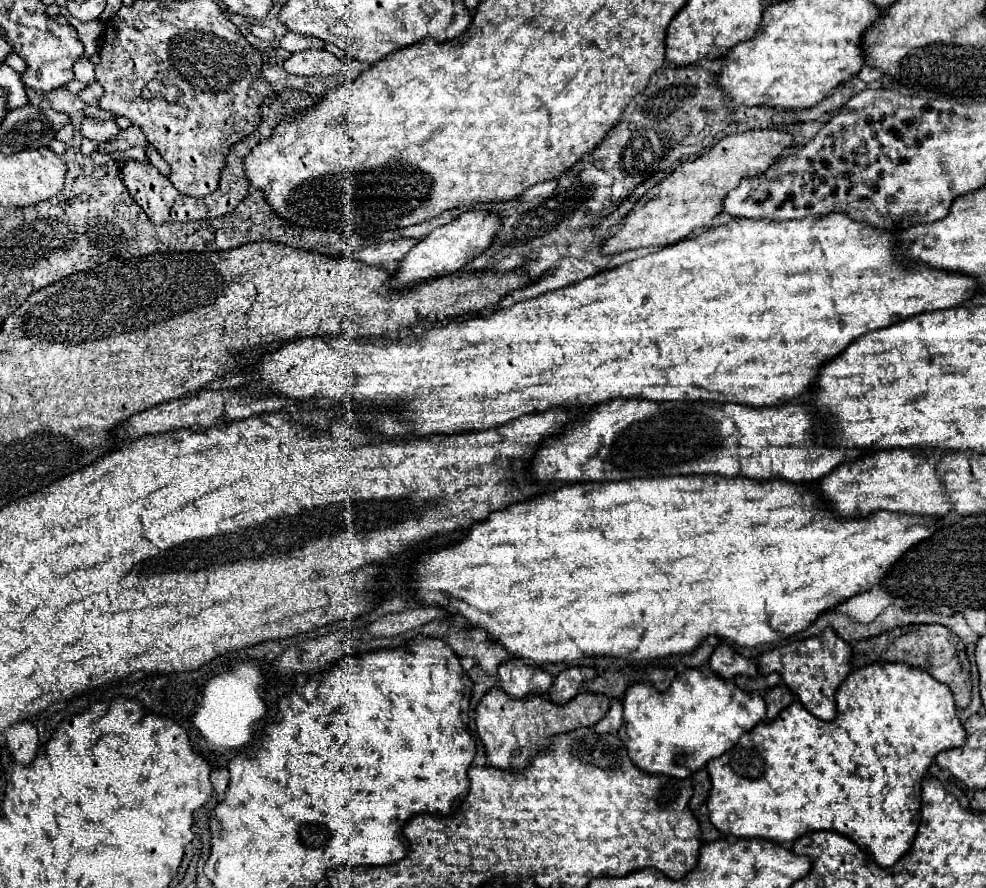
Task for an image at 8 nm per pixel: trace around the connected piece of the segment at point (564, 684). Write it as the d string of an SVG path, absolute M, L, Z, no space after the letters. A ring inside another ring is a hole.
M568 668L568 670L564 670L554 680L554 684L552 684L550 692L548 692L550 700L554 704L566 704L566 702L570 702L578 694L578 690L582 686L580 680L586 682L586 670L584 668Z

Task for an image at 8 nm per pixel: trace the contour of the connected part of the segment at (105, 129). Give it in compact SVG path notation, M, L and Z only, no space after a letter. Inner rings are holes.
M82 118L80 122L80 130L78 130L84 138L90 138L90 140L96 140L96 142L102 142L102 140L110 140L114 138L120 128L116 126L116 122L112 120L100 120L100 118Z

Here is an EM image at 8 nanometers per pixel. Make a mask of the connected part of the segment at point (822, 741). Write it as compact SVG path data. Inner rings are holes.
M878 662L850 672L836 692L836 704L836 718L824 722L794 702L778 718L760 722L734 748L708 762L712 790L706 804L710 822L722 834L794 842L812 830L832 830L854 840L882 868L894 866L912 848L921 818L920 784L930 764L938 752L966 742L950 688L902 662Z

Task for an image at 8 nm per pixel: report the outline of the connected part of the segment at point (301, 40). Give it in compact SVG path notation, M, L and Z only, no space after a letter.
M288 32L280 40L280 48L288 50L288 52L298 52L298 50L308 50L308 48L322 50L324 48L324 42L320 38L314 38L314 36L300 36L300 34Z

